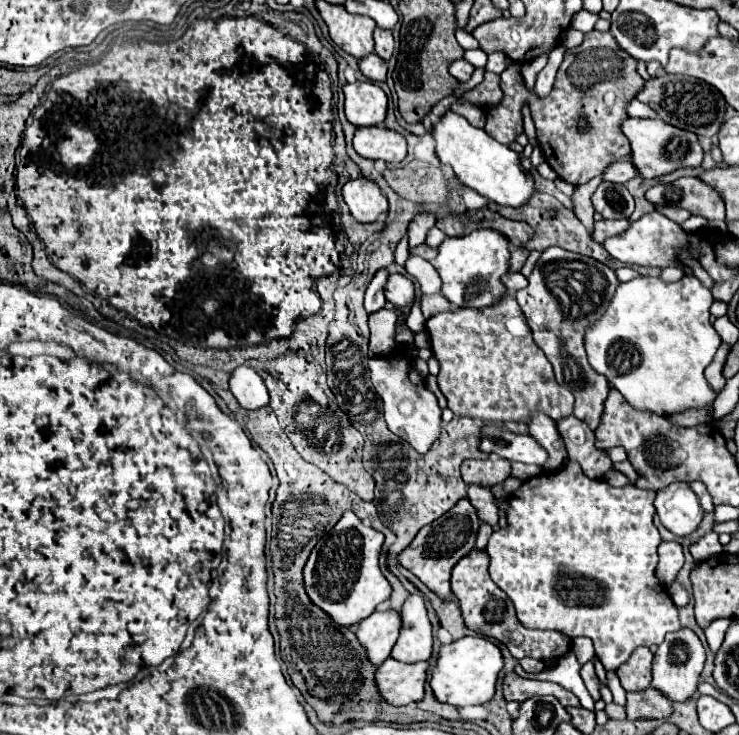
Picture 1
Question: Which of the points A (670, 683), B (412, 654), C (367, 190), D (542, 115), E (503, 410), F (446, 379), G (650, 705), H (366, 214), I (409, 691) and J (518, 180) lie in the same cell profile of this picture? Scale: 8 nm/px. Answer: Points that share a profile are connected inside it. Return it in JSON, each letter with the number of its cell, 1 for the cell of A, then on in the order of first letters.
{"A":1,"B":2,"C":3,"D":4,"E":5,"F":5,"G":6,"H":3,"I":7,"J":8}

